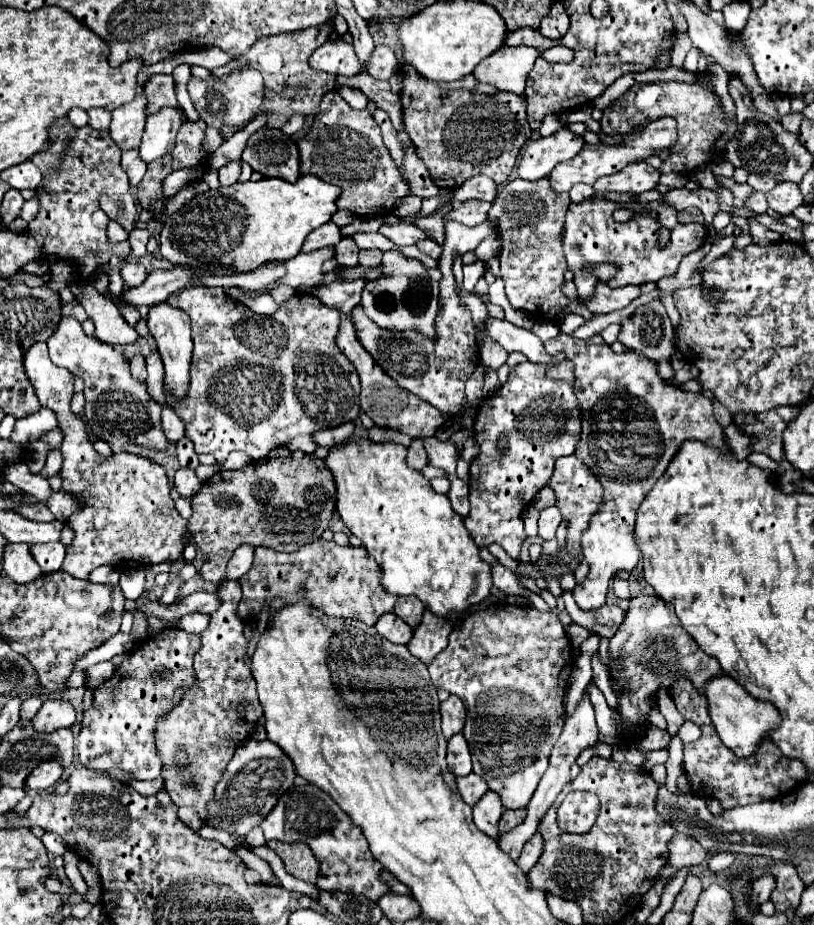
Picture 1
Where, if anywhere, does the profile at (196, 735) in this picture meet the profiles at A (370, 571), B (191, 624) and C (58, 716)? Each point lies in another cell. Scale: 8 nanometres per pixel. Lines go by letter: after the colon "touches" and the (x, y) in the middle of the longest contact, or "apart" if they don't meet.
A: touches (239, 601)
B: touches (207, 625)
C: apart

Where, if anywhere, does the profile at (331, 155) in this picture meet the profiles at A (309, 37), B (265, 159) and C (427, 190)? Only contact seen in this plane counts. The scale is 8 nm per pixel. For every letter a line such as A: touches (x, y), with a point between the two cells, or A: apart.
A: touches (321, 99)
B: touches (299, 157)
C: touches (405, 181)

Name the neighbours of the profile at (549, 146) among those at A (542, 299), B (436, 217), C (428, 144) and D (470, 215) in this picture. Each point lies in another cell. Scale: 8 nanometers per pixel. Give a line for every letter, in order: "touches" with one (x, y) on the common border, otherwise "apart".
A: touches (532, 180)
B: apart
C: touches (521, 150)
D: apart

